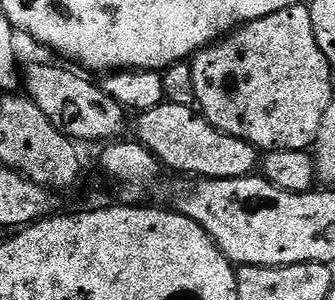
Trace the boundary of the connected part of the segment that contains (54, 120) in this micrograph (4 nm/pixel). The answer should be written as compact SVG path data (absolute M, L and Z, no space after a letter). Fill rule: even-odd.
M33 63L27 67L26 65L24 66L21 73L21 81L27 97L31 98L37 107L41 109L41 113L44 113L54 128L67 136L68 139L72 141L84 139L87 143L99 143L98 145L118 140L122 136L119 134L122 133L123 126L127 123L128 112L109 93L103 91L102 86L98 82L90 83L86 79L88 76L86 74L83 75L74 75L73 72L61 69L55 65Z

